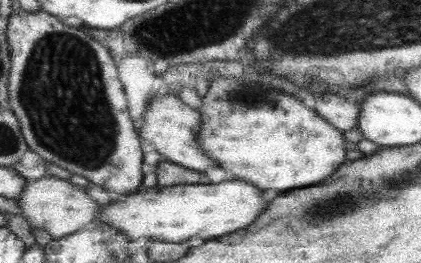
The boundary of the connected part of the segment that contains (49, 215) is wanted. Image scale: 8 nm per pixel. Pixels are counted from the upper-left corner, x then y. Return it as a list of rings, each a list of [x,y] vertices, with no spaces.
[[[53,175],[43,176],[33,182],[28,181],[17,204],[31,228],[46,231],[53,239],[66,237],[83,226],[94,224],[99,211],[99,205],[85,193],[84,187]]]

